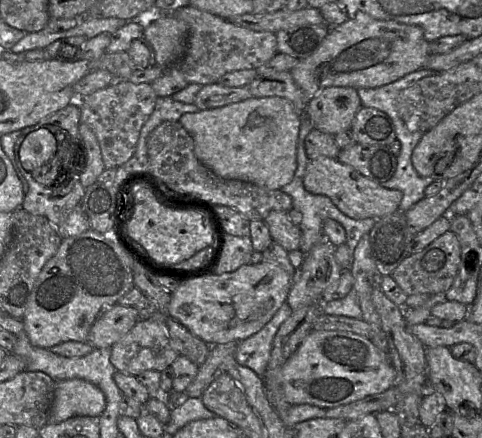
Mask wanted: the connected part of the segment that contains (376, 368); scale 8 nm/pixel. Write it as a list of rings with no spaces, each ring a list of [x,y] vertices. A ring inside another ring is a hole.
[[[311,331],[280,368],[280,387],[289,405],[335,408],[379,394],[398,381],[390,360],[366,337],[348,331]]]

